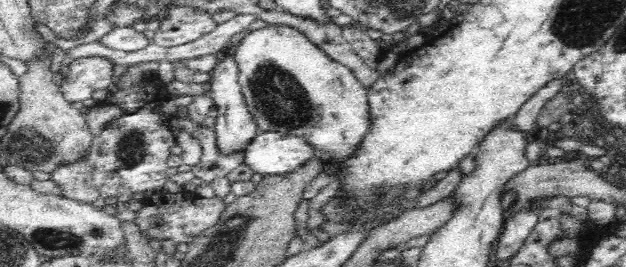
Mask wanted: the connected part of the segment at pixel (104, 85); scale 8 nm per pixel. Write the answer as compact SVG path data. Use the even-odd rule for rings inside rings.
M92 56L90 58L78 58L71 62L69 72L63 77L61 91L68 102L84 102L90 100L92 94L96 90L107 89L112 80L113 64L108 60L104 60L100 56Z

